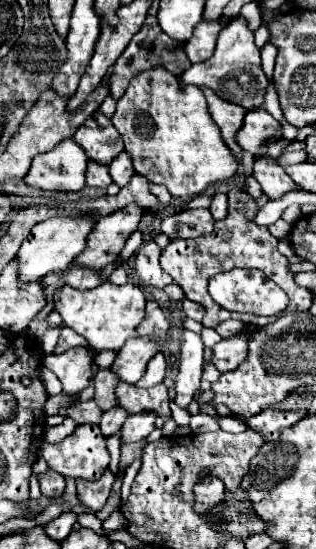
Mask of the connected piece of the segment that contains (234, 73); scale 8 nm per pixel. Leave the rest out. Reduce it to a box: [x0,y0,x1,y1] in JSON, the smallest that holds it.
[179,16,269,110]

